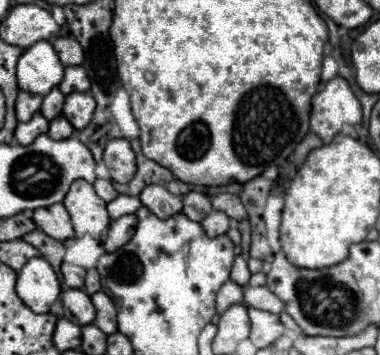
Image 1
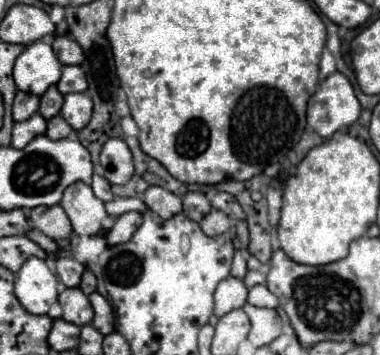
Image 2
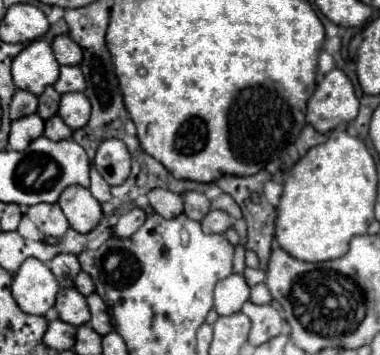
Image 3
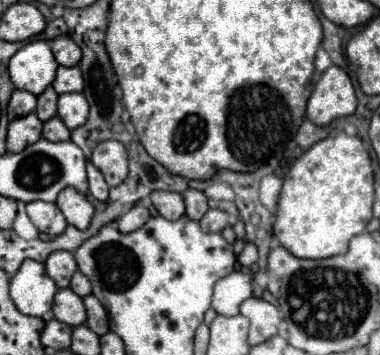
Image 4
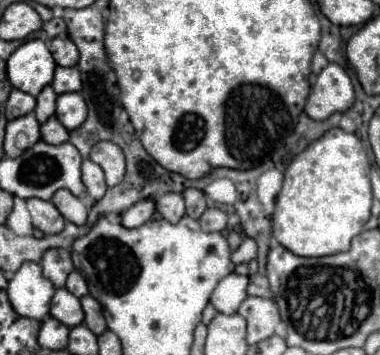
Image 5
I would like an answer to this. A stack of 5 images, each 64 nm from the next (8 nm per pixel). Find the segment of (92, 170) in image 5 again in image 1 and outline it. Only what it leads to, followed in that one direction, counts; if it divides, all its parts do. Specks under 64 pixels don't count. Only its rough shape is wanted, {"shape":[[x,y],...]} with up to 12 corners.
{"shape":[[96,180],[94,190],[104,202],[112,202],[118,192],[110,180]]}

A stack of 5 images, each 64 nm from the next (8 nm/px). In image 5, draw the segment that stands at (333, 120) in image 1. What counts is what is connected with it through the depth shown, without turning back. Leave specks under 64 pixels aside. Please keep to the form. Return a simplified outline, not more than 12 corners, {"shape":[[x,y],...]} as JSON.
{"shape":[[328,64],[304,112],[326,120],[354,104],[350,76]]}

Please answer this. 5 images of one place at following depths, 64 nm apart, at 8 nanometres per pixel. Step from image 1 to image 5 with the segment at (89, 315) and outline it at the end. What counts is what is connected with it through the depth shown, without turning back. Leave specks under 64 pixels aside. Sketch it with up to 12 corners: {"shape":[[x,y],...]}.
{"shape":[[58,288],[50,314],[74,328],[84,322],[80,298]]}

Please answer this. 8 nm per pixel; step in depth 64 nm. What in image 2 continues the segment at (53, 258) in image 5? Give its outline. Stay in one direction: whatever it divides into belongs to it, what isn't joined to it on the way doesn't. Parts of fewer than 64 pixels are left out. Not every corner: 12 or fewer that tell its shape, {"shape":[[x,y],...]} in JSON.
{"shape":[[58,258],[54,272],[68,288],[80,284],[84,266],[80,262]]}

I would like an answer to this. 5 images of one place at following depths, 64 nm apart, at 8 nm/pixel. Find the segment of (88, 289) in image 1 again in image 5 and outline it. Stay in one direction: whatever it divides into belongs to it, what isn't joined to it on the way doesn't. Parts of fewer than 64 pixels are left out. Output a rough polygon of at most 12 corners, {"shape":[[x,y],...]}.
{"shape":[[72,272],[66,282],[66,290],[74,296],[86,296],[88,284],[78,274]]}

